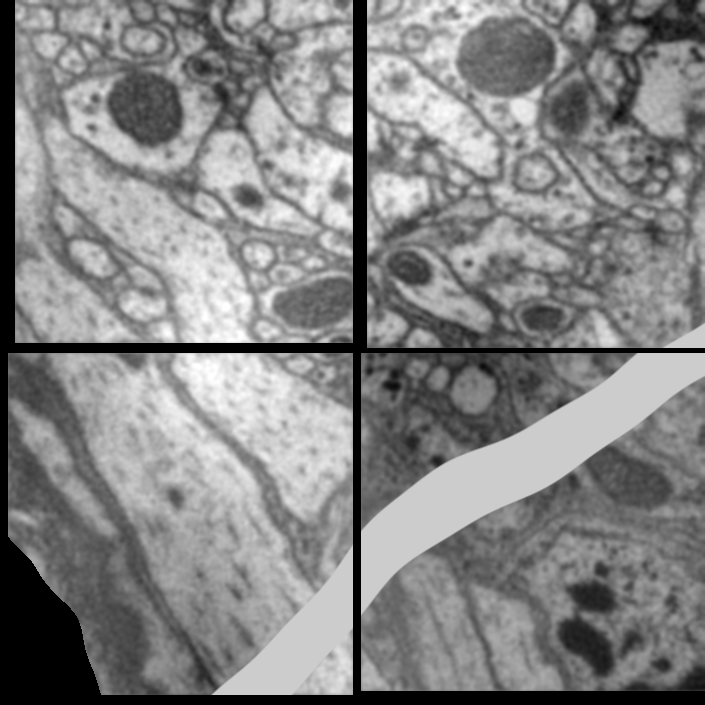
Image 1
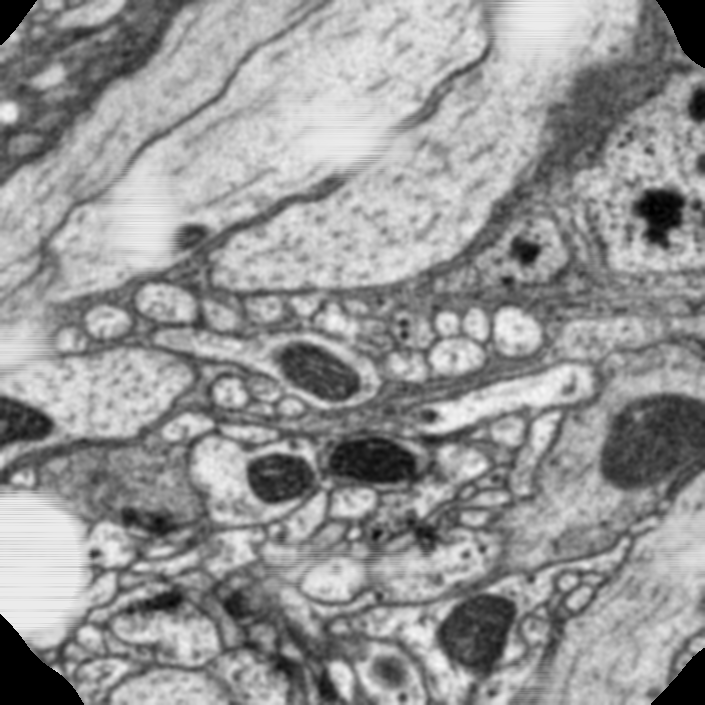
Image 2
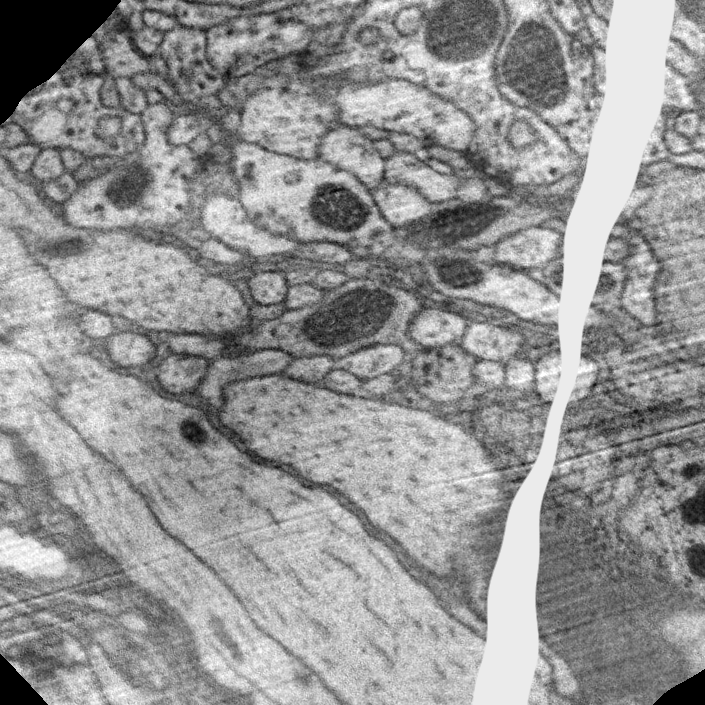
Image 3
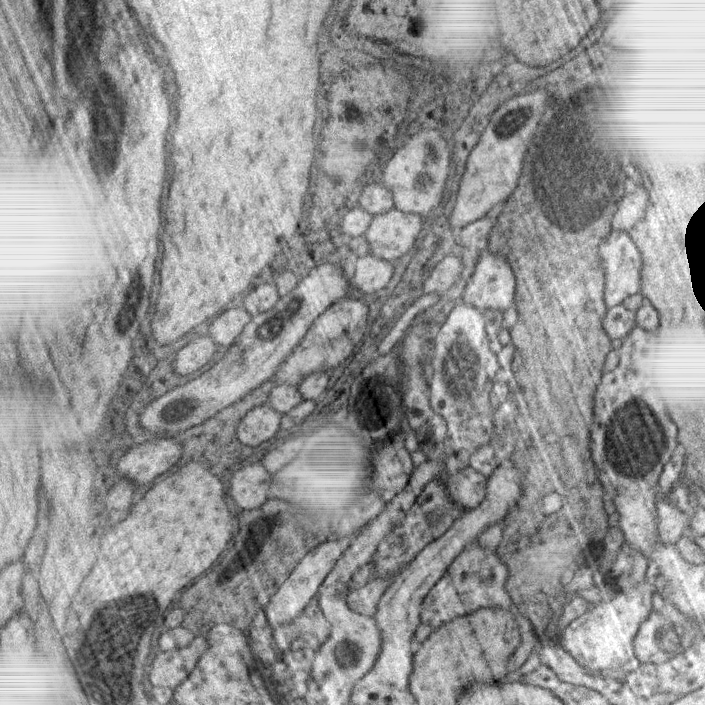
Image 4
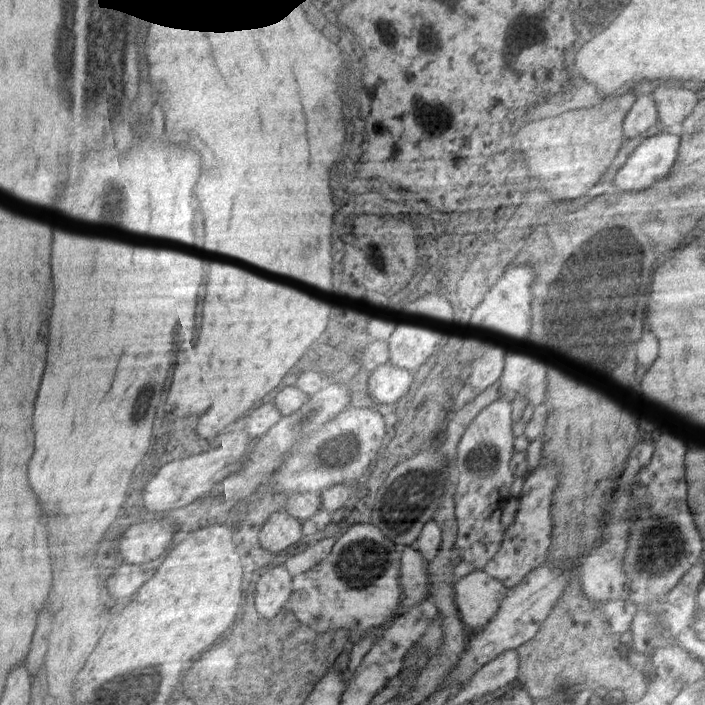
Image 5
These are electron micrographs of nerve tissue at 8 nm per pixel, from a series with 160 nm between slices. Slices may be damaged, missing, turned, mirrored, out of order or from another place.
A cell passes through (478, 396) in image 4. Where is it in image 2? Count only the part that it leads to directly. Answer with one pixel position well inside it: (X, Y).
(455, 464)

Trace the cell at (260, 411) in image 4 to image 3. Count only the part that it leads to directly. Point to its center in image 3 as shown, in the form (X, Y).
(268, 288)

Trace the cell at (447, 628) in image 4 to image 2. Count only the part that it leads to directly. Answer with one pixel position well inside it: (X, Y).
(173, 701)

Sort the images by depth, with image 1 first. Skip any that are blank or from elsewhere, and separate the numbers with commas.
1, 3, 2, 5, 4

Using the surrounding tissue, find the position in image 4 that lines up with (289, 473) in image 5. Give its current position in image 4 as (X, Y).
(263, 371)

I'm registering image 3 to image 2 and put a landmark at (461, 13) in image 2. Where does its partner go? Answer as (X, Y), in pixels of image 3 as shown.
(466, 683)

